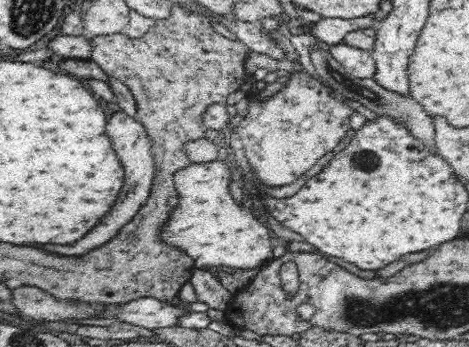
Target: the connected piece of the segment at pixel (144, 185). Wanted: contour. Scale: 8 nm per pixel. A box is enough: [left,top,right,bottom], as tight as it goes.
[48,109,156,256]

